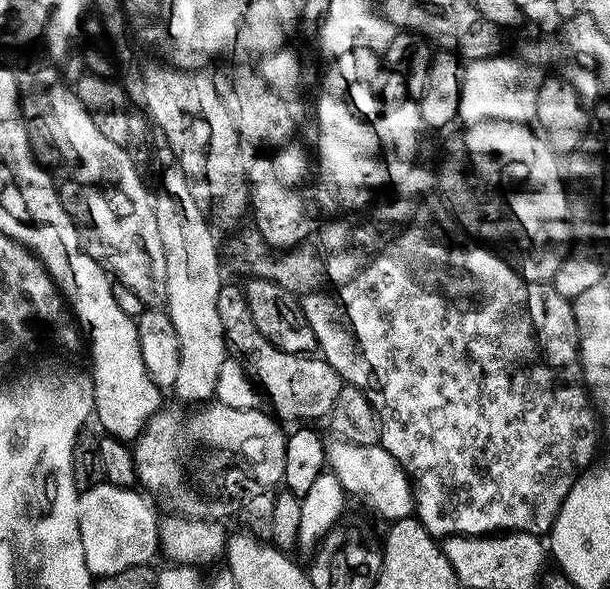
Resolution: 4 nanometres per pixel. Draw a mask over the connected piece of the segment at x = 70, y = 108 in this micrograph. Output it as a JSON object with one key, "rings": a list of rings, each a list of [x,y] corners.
{"rings":[[[43,62],[21,80],[20,108],[28,120],[27,133],[35,157],[50,169],[59,169],[66,179],[59,184],[59,196],[78,230],[80,247],[118,283],[129,287],[146,307],[162,307],[168,292],[168,267],[164,243],[157,227],[155,198],[145,186],[140,169],[133,165],[124,145],[107,136],[95,122],[96,117],[77,98],[58,68]]]}

